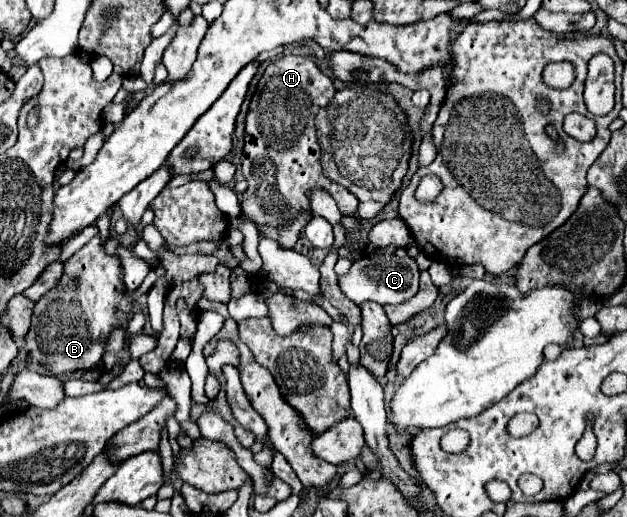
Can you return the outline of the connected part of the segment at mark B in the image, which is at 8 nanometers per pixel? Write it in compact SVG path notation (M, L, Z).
M93 238L69 260L65 260L59 286L55 286L35 304L33 322L23 346L53 374L91 370L99 366L105 346L103 340L115 326L119 326L115 308L121 308L125 314L131 310L131 298L121 294L119 264L119 258L105 254L101 240Z

